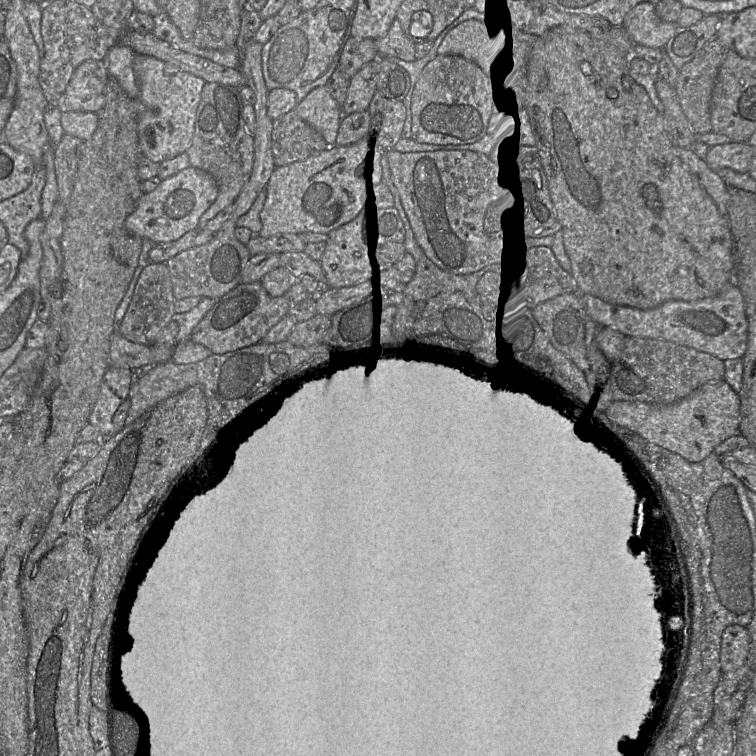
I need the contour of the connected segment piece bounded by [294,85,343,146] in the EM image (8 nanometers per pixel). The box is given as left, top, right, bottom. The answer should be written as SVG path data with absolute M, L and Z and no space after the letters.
M326 85L309 92L294 111L319 132L329 146L335 145L343 112Z

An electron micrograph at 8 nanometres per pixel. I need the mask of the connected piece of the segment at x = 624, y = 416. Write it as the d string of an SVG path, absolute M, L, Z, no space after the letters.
M722 379L701 385L674 404L618 402L612 420L689 462L701 462L714 453L720 443L739 433L740 400L738 393Z

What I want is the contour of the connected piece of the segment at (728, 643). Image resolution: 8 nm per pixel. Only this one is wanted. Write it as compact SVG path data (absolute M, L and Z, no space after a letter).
M729 625L721 639L720 664L722 673L733 672L746 661L751 643L751 634L747 627Z

